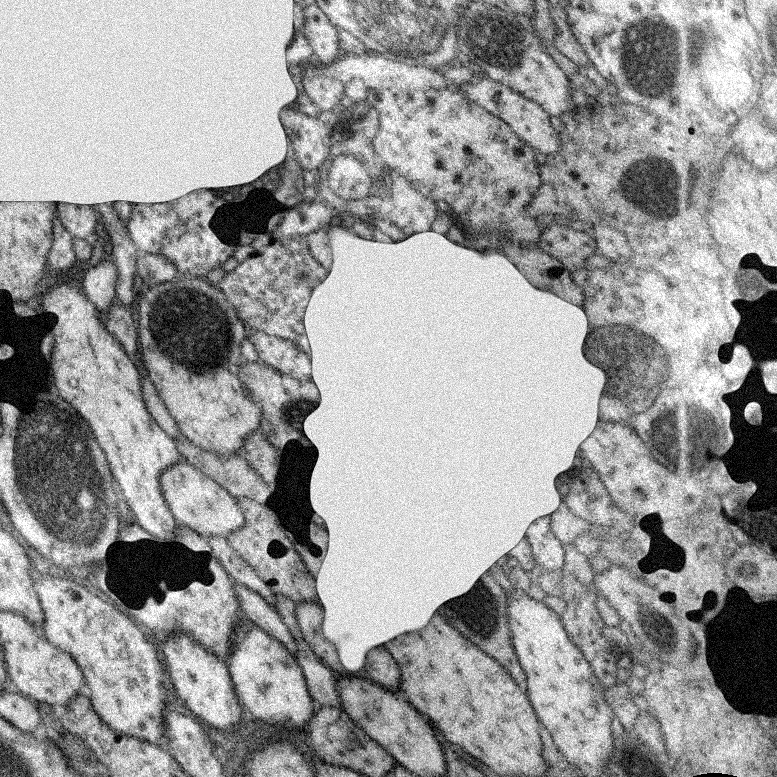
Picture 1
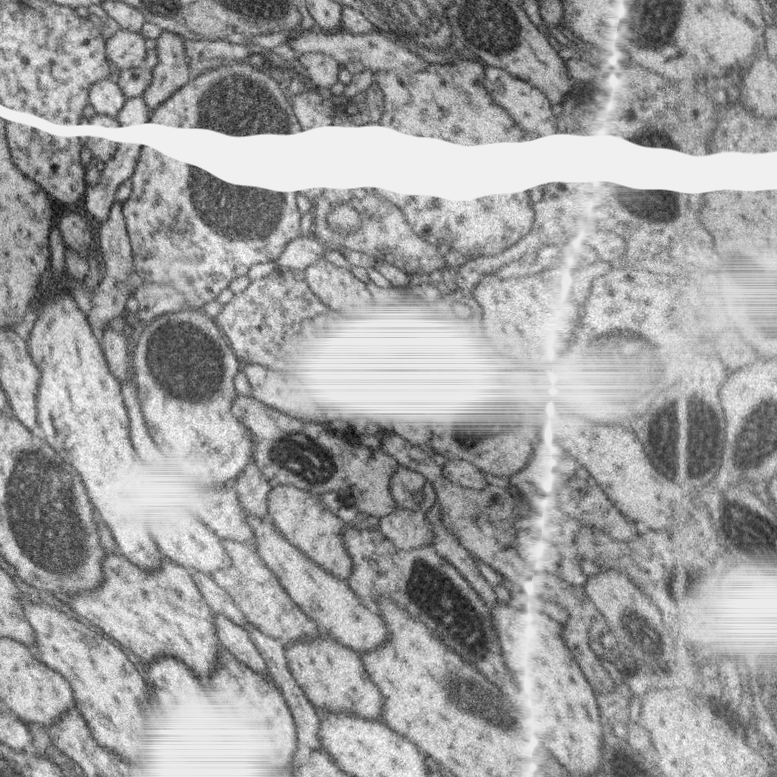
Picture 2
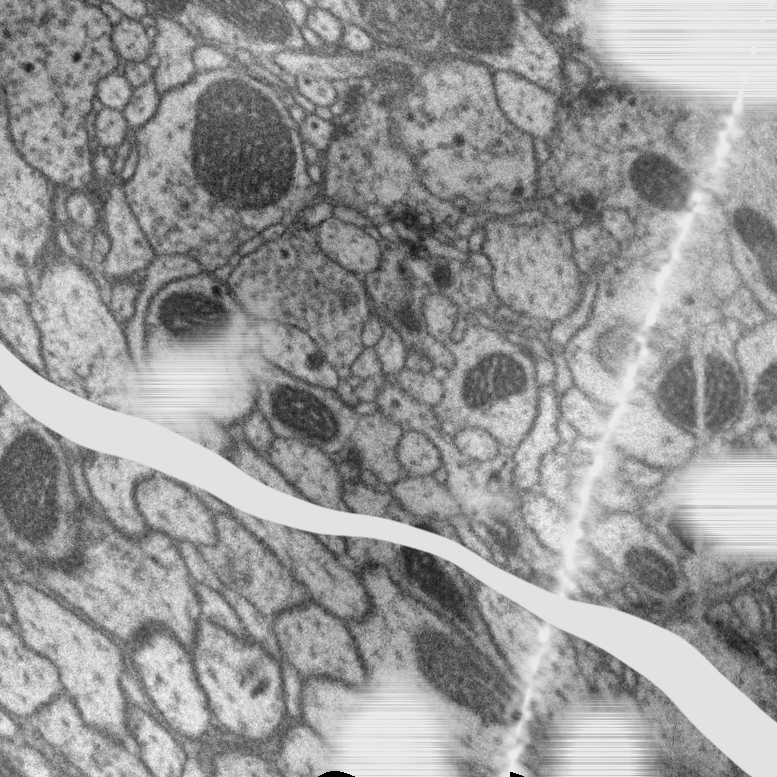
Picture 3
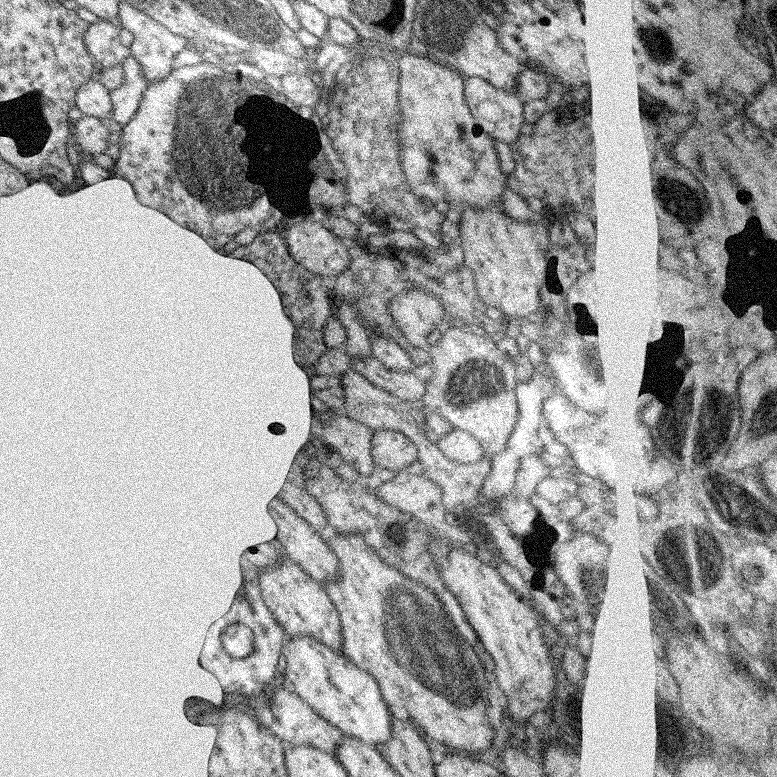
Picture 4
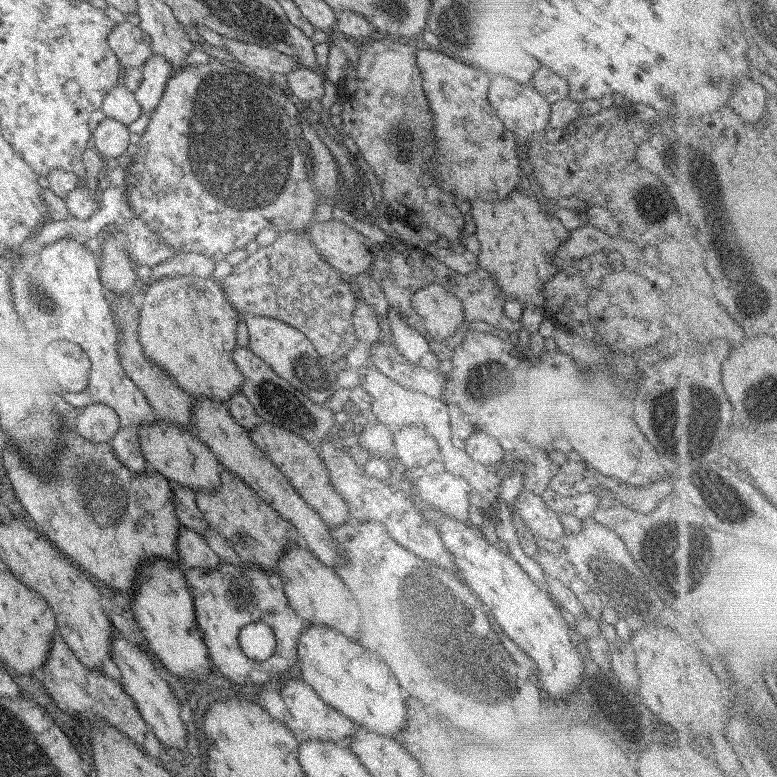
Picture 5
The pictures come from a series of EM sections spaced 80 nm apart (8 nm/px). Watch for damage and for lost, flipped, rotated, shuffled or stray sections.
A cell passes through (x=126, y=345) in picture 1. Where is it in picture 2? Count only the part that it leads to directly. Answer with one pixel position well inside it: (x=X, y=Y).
(x=114, y=346)

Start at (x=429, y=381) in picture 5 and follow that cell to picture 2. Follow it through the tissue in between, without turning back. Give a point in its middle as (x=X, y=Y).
(x=415, y=430)

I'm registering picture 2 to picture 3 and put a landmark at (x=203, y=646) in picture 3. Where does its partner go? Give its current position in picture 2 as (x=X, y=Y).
(x=210, y=661)

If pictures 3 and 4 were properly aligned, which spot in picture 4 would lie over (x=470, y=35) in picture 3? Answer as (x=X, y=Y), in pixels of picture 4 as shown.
(x=442, y=39)

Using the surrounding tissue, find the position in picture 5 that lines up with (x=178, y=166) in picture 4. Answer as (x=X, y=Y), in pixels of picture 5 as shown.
(x=194, y=166)

